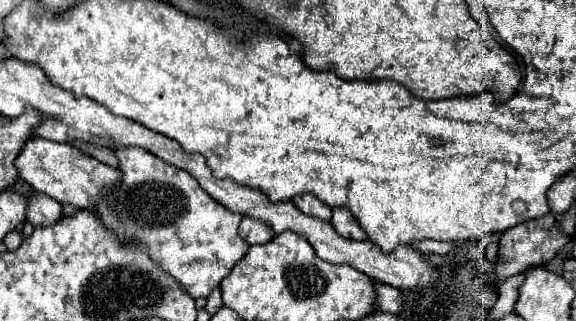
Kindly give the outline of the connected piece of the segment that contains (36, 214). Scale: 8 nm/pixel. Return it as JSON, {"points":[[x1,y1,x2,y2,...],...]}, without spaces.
{"points":[[33,191,27,197,27,219,33,225,51,225,63,217,61,203,53,201,51,197,45,197,45,193]]}

